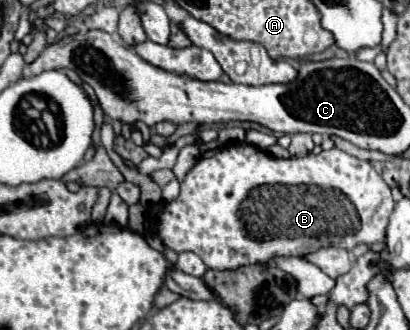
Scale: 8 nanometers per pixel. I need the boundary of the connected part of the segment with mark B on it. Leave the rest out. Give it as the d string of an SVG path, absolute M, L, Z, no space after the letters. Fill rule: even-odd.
M246 142L242 144L230 144L230 146L222 146L220 152L212 158L200 158L196 162L196 166L186 174L184 182L182 182L182 188L180 188L180 196L172 202L158 202L150 208L150 216L154 216L152 224L156 226L156 234L160 236L162 244L172 248L176 254L180 252L194 252L198 254L204 264L210 268L210 270L238 270L242 266L252 266L252 264L270 264L274 258L282 256L282 258L290 258L290 256L306 256L306 254L312 254L312 252L318 252L320 248L326 248L326 246L338 246L338 248L346 248L346 250L352 250L356 244L376 244L376 242L382 242L384 240L384 234L386 234L386 224L388 224L388 216L390 212L394 210L394 200L392 200L392 194L390 194L390 188L388 184L382 180L382 176L370 166L370 162L362 162L338 148L332 148L332 150L324 150L322 154L310 153L306 156L288 158L288 160L282 160L282 158L272 158L270 154L266 154L264 150L258 150Z

